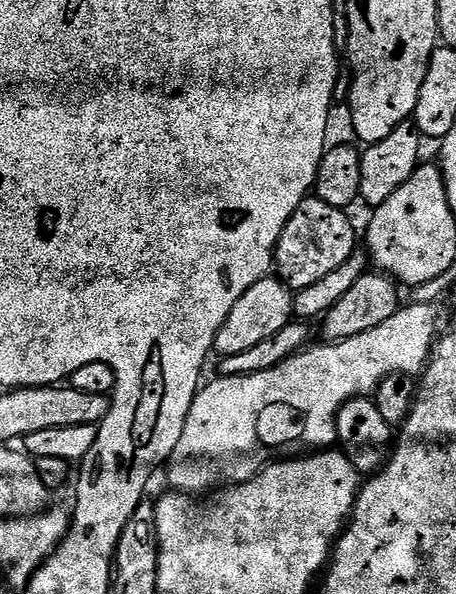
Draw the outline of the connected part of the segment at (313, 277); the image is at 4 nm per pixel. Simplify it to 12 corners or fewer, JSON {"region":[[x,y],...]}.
{"region":[[301,201],[277,240],[276,276],[296,291],[359,245],[346,210]]}

